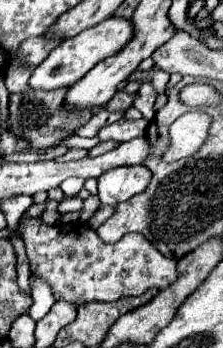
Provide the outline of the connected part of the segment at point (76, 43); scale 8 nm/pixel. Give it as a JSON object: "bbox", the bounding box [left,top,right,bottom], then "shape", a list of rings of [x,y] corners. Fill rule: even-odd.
{"bbox":[31,16,133,90],"shape":[[[111,16],[109,20],[101,22],[99,26],[87,28],[81,34],[77,34],[75,38],[67,38],[63,44],[59,44],[31,74],[31,88],[33,90],[57,90],[57,88],[69,88],[75,82],[79,82],[97,62],[101,62],[103,58],[113,56],[115,52],[123,50],[133,36],[133,24],[127,18],[119,18],[119,16]]]}

